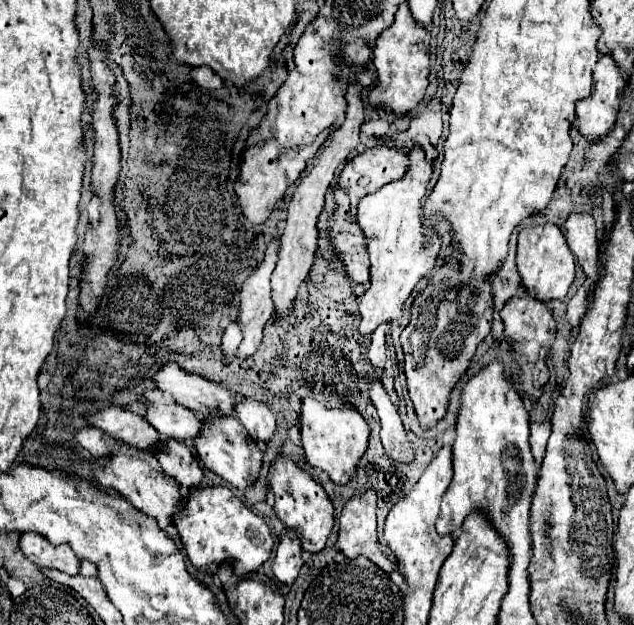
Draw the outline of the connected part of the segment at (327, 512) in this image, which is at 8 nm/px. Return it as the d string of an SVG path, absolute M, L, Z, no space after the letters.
M279 456L269 470L269 492L275 500L275 514L287 530L295 530L305 552L321 552L333 528L333 504L325 490L287 456Z

